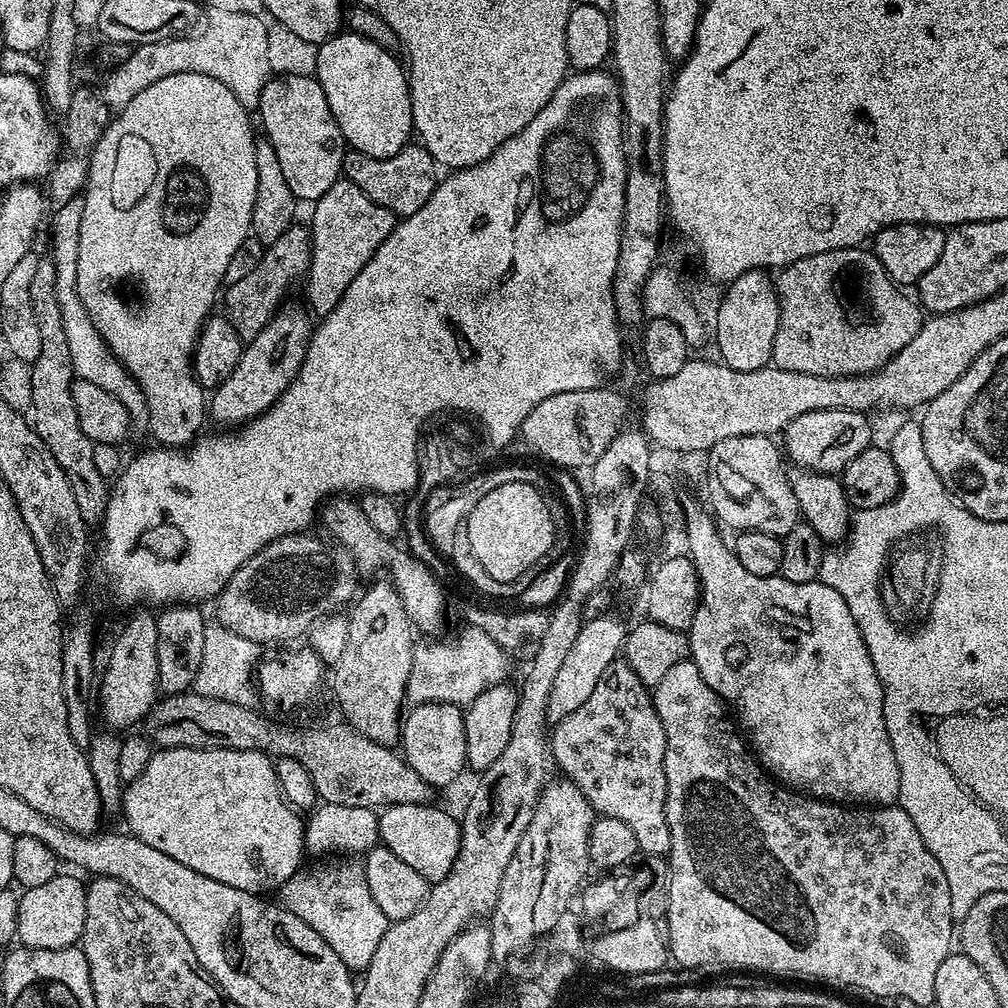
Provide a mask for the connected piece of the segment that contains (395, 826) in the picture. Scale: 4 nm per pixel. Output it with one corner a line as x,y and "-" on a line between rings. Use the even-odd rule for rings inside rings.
394,804
379,813
380,839
406,866
418,870
424,879
435,882
446,878
458,858
460,849
460,820
440,808
426,804

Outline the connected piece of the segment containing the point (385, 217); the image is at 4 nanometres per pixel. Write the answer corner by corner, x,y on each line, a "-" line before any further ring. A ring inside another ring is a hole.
343,178
336,180
334,186
330,186
330,190
326,190
326,194
322,194
322,198
315,201
313,208
316,209
312,212
312,224
310,223
312,262
308,265
306,273
306,279
309,280
309,306
307,305
307,307
313,313
316,311
317,317
323,318
331,314
334,306
338,306
338,302
350,286
350,282
354,282
354,278
360,273
362,266
366,266
366,262
370,262
370,258
378,250
378,246
382,246
382,242
386,242
386,238
392,233
398,220
390,210
386,210
375,204
370,198
366,198
366,194
362,194
362,190
358,190
358,186
354,186

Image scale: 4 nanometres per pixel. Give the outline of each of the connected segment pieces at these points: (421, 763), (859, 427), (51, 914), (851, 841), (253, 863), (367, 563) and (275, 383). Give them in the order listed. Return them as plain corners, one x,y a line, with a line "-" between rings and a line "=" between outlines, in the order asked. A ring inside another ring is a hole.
418,704
411,710
413,712
409,716
407,713
402,720
404,761
412,767
414,774
418,774
418,778
440,790
454,783
468,763
464,712
459,704
=
814,410
810,414
802,414
784,429
783,451
795,467
809,468
811,472
843,473
844,467
873,443
868,420
865,413
850,410
=
57,874
42,886
23,889
15,939
23,947
38,950
62,950
73,947
84,935
87,897
85,881
64,874
=
691,658
670,666
670,671
662,677
662,682
654,686
652,704
666,730
666,822
670,826
670,850
666,857
666,941
671,959
677,960
684,968
753,968
756,972
777,972
780,975
777,977
780,978
805,976
808,979
805,981
819,982
824,986
837,984
840,988
857,988
860,992
885,996
888,1000
909,1000
912,1004
935,1005
934,978
938,978
938,966
942,966
942,962
954,948
950,885
946,883
942,866
938,866
938,858
934,858
934,854
926,850
926,842
922,842
918,826
910,822
910,814
906,814
906,810
898,806
845,806
840,802
829,802
801,794
777,782
758,763
745,737
738,731
728,705
714,689
706,686
698,666
=
162,748
153,751
146,770
124,789
122,816
128,819
127,831
131,835
137,836
142,842
146,842
146,846
154,846
154,850
162,850
162,854
170,854
170,858
182,862
182,866
190,866
190,870
198,870
198,874
206,874
206,878
226,882
226,886
234,886
238,890
247,892
268,894
271,888
273,890
283,888
291,876
301,871
300,859
306,856
305,821
302,819
301,813
284,799
284,793
280,790
280,780
276,777
273,757
269,756
267,752
234,750
233,748
=
337,494
327,501
322,508
322,520
328,527
328,532
333,541
347,546
352,554
352,560
356,563
357,573
376,572
379,568
388,571
387,579
391,581
401,596
406,614
411,620
413,629
428,632
424,634
436,634
444,624
444,588
441,581
435,576
431,568
427,568
420,560
416,560
411,552
403,547
395,548
389,537
378,534
366,514
362,510
359,499
348,494
=
277,311
271,322
253,340
249,340
243,345
238,358
238,366
234,366
234,374
230,374
230,378
226,378
226,382
219,384
211,393
211,419
213,416
220,424
243,426
248,421
261,416
270,406
274,406
274,402
287,390
292,379
300,372
300,367
304,365
304,355
308,349
308,341
311,340
314,331
313,321
308,321
309,313
304,312

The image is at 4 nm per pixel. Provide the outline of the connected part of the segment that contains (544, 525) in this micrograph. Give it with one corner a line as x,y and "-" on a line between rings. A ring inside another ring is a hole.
506,482
486,494
468,515
471,549
478,562
498,582
510,582
525,574
556,540
557,517
552,515
544,494
532,484

